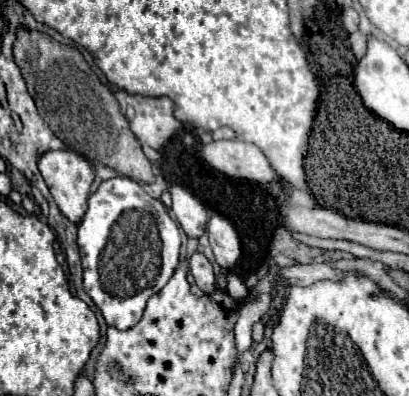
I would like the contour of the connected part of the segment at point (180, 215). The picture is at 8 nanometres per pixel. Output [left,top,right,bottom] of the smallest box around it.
[170,184,208,240]

